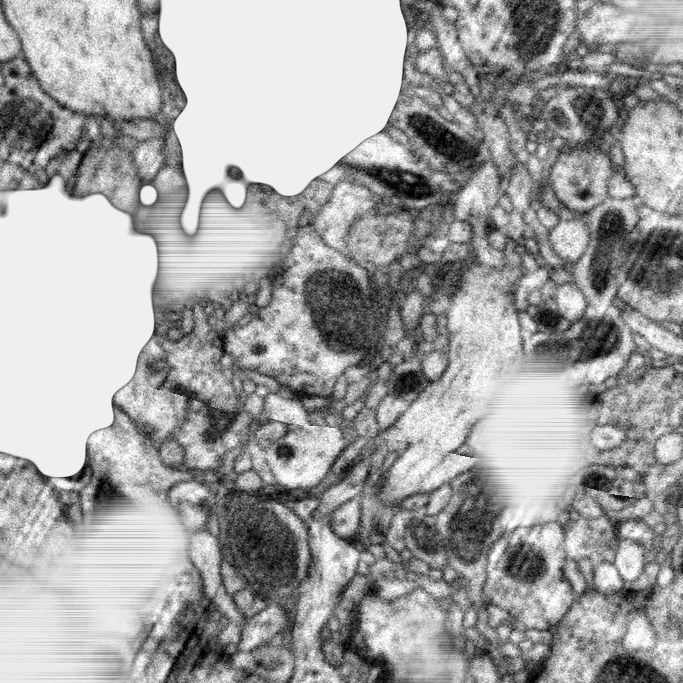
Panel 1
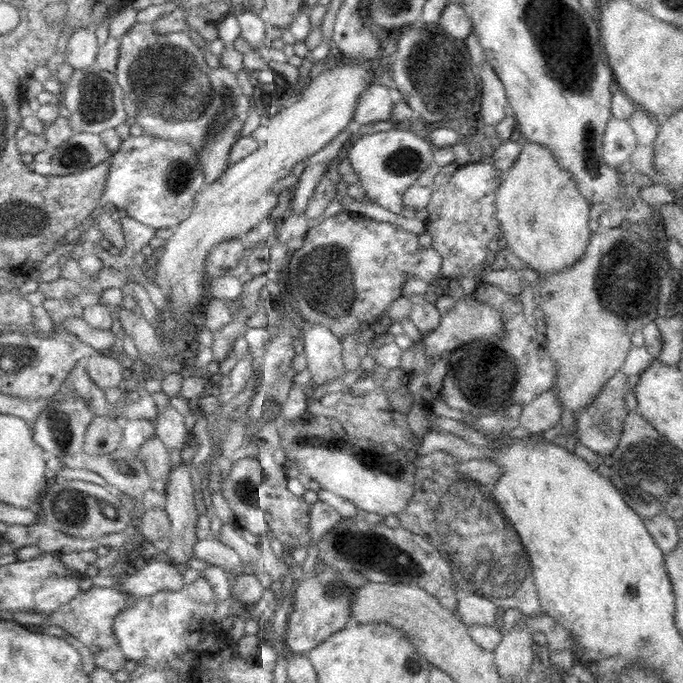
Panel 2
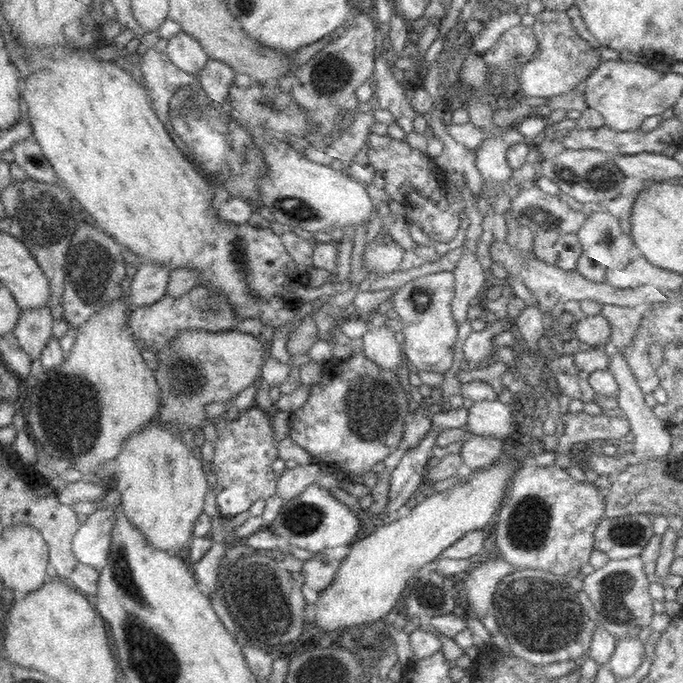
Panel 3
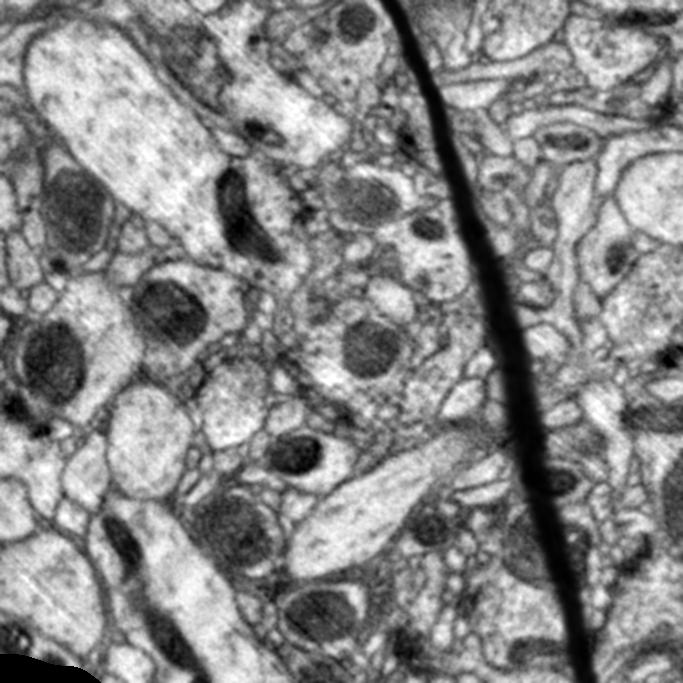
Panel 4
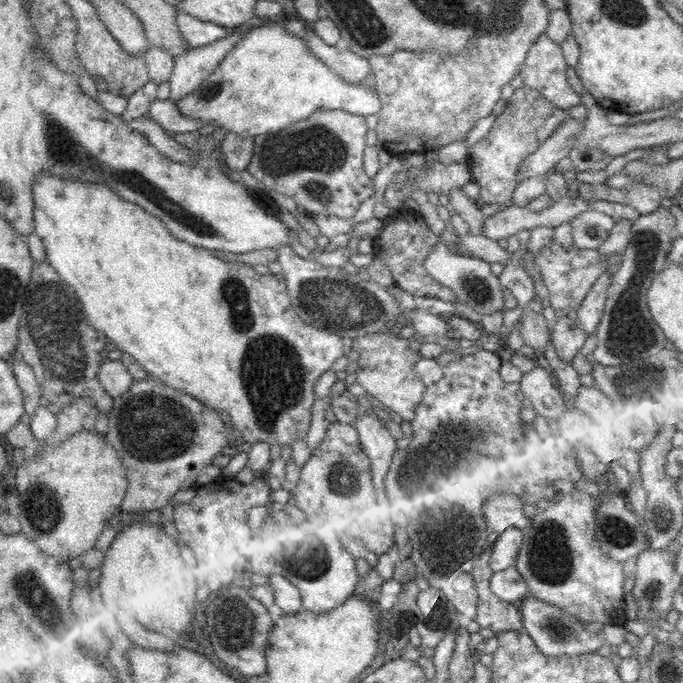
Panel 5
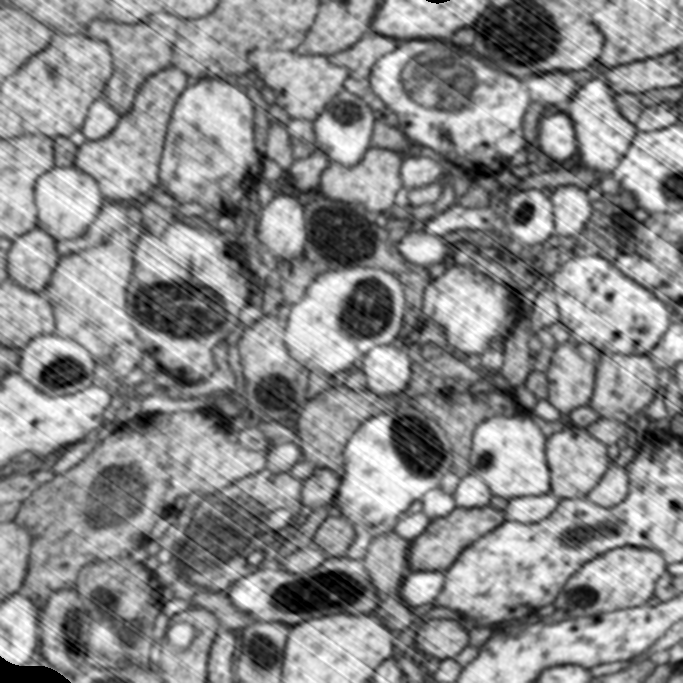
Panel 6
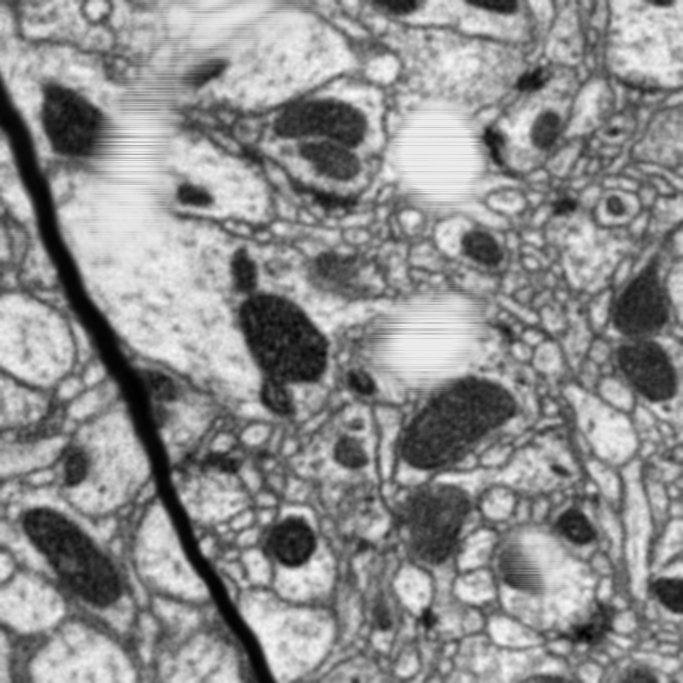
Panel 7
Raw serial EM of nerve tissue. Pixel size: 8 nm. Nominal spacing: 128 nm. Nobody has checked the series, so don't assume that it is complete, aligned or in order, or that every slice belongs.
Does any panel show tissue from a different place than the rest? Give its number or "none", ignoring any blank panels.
6

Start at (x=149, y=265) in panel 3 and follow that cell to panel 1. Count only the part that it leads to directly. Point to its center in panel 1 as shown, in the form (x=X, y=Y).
(x=148, y=158)

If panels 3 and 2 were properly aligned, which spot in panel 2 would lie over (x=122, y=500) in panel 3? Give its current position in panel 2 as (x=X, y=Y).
(x=578, y=184)

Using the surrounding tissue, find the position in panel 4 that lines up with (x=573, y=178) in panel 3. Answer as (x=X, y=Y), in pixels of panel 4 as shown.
(x=548, y=139)

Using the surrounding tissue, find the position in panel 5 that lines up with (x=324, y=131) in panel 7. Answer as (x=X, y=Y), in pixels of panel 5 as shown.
(x=310, y=163)

